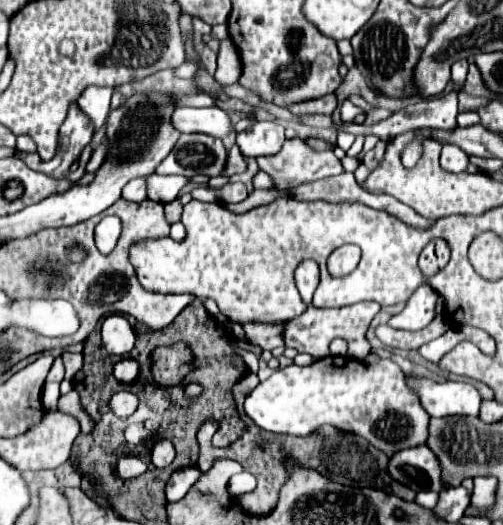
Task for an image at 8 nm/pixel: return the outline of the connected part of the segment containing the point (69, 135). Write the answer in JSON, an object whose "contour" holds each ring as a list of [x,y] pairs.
{"contour":[[[75,105],[71,107],[63,127],[59,129],[59,151],[55,153],[53,159],[43,161],[37,153],[31,155],[17,153],[17,155],[25,159],[27,167],[51,175],[53,179],[63,179],[69,173],[69,167],[79,159],[85,145],[91,143],[91,135],[93,135],[91,123],[87,123],[87,117]]]}

